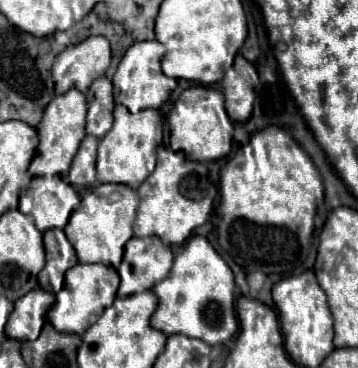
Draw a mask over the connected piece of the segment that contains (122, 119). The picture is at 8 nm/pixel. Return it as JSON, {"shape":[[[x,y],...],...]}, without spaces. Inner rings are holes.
{"shape":[[[124,106],[114,108],[114,124],[110,132],[98,142],[96,158],[96,178],[98,182],[120,182],[130,188],[138,188],[156,166],[158,148],[158,128],[162,126],[162,116],[158,110],[140,110],[138,114],[128,112]]]}

